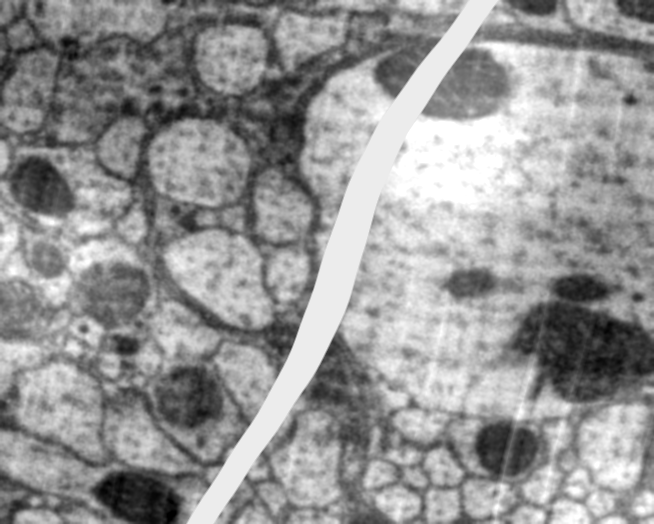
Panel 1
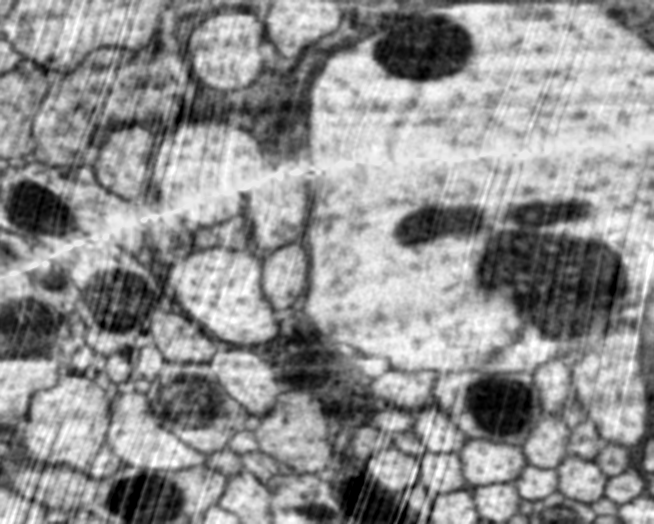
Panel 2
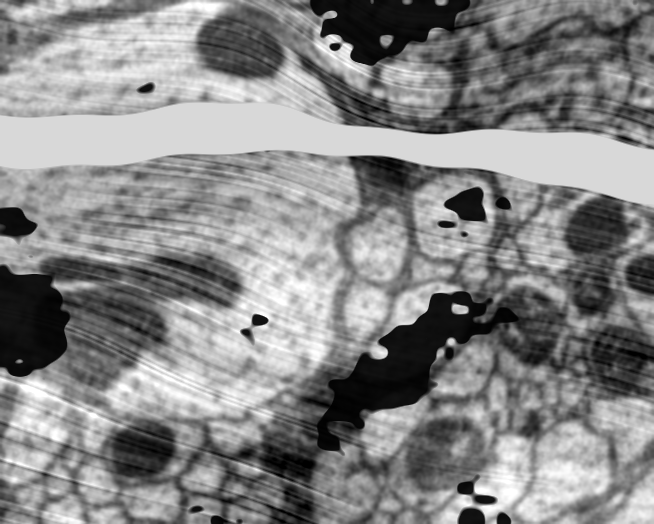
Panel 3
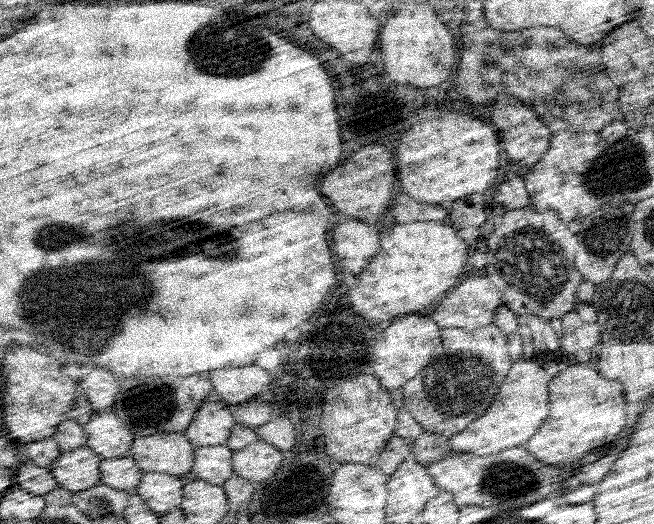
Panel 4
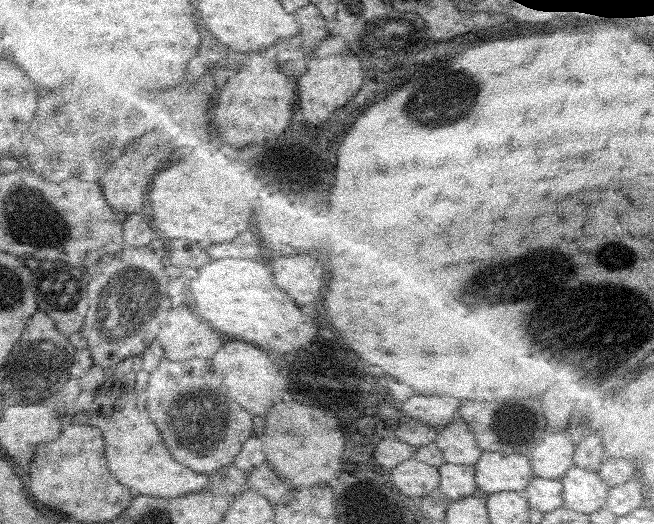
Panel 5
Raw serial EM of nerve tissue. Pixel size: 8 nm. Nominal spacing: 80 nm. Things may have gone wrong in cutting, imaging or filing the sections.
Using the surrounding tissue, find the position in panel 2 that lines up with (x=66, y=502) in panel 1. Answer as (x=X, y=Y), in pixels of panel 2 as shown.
(x=79, y=520)

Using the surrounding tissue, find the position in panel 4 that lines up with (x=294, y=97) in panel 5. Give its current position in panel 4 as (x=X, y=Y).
(x=377, y=40)

